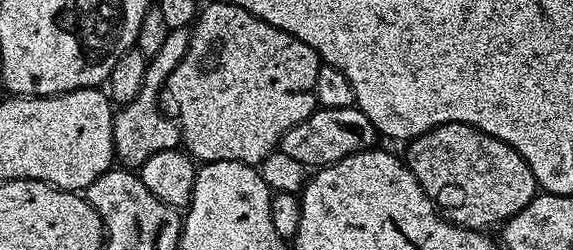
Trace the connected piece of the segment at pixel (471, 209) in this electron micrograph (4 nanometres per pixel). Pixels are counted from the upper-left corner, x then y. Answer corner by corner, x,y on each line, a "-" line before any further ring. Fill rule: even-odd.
446,123
440,127
434,127
432,131
427,131
416,139
410,140
406,144
407,155
405,162
408,169
417,177
421,189
430,197
432,204
440,212
445,213
445,218
459,227
470,227
473,231
483,231
491,229
496,225
502,225
508,219
512,219
537,193
537,184
533,177
533,169
505,141
493,137
484,131
478,131
475,127
470,127
464,123

